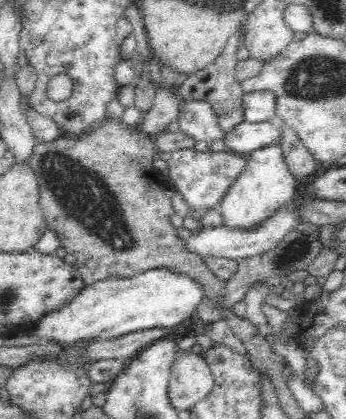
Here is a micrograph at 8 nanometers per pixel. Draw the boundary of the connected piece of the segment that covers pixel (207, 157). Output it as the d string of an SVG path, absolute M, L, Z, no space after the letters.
M203 147L181 148L171 153L168 164L168 178L172 187L181 194L190 212L199 211L201 214L217 209L232 183L242 174L247 164L247 157L240 154L210 152Z

